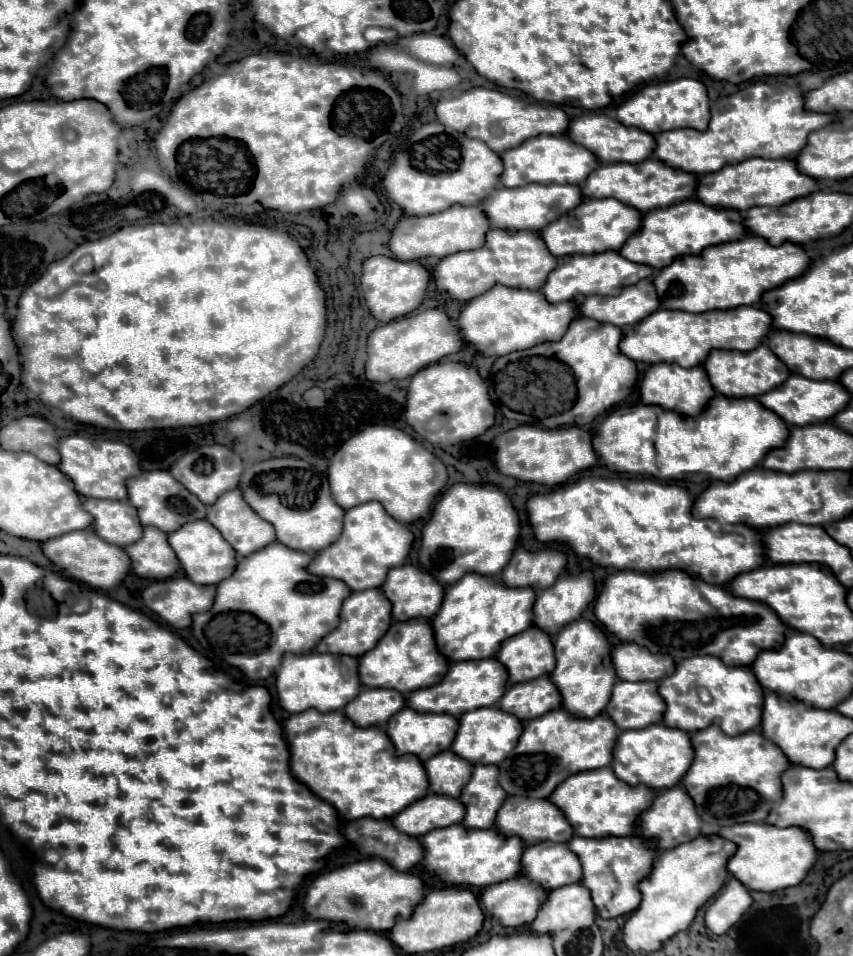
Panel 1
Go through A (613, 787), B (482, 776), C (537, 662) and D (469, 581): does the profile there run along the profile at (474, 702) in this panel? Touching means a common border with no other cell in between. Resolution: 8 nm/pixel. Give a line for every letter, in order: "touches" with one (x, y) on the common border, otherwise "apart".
A: apart
B: apart
C: touches (502, 669)
D: touches (472, 660)

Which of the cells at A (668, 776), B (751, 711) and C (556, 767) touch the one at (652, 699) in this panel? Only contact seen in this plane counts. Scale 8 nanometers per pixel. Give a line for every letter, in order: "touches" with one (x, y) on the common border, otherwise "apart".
A: touches (640, 728)
B: touches (663, 700)
C: touches (612, 721)

